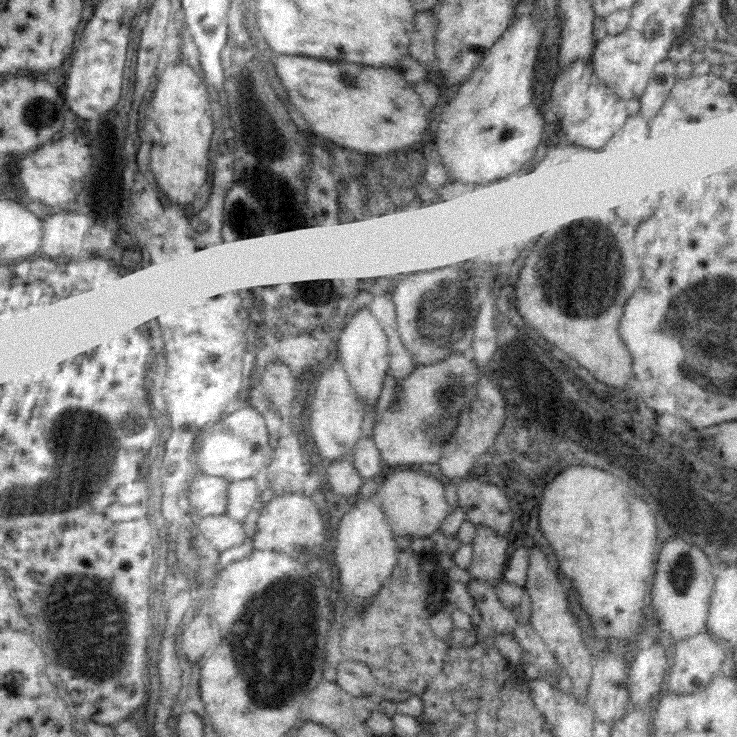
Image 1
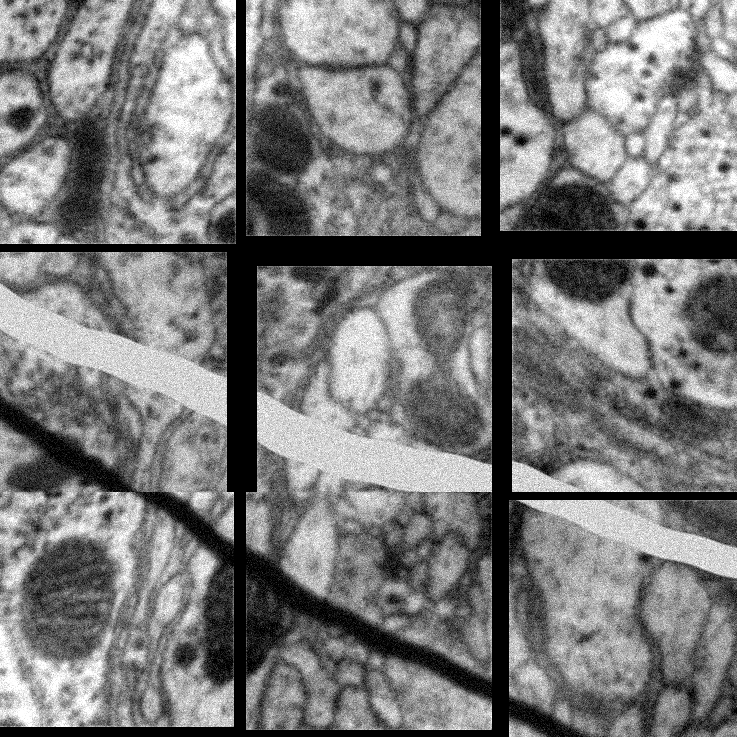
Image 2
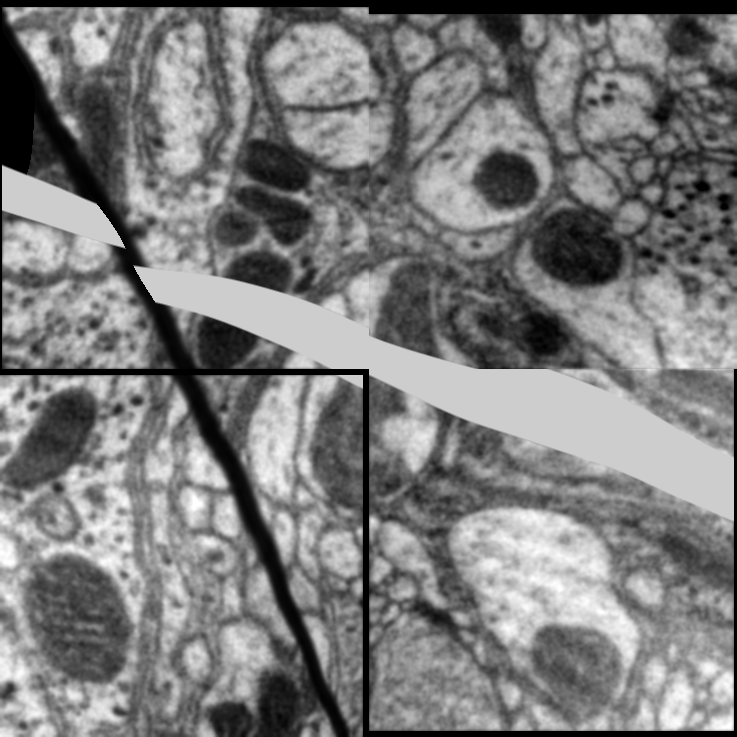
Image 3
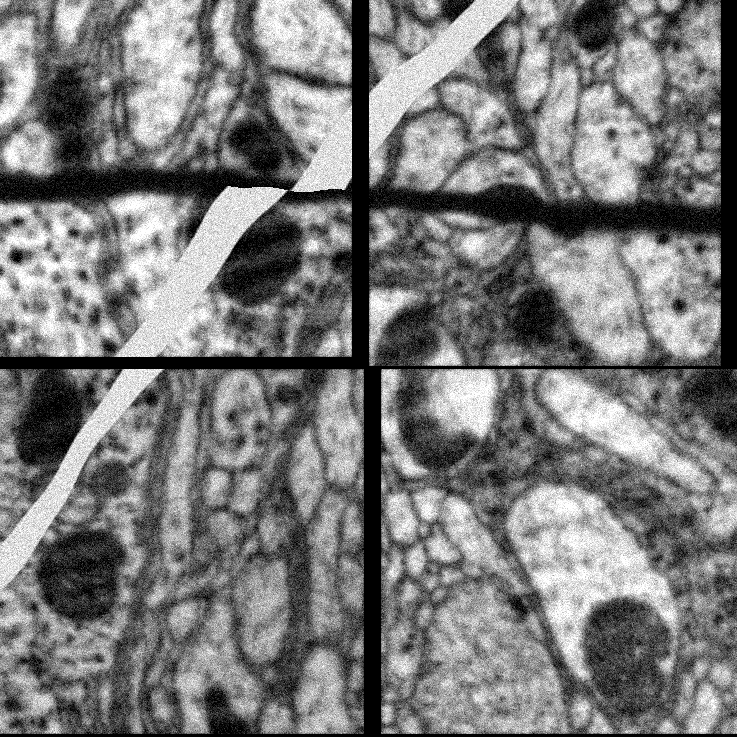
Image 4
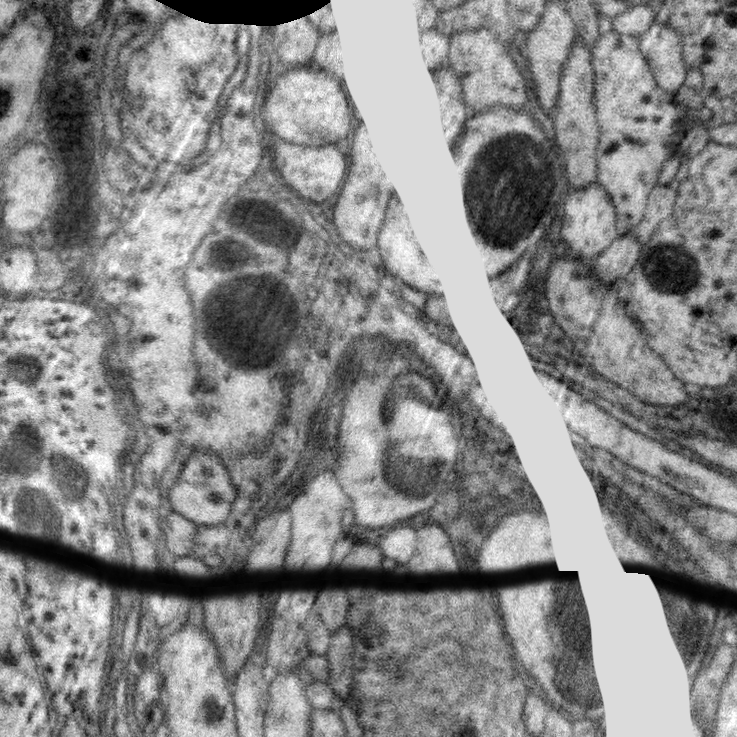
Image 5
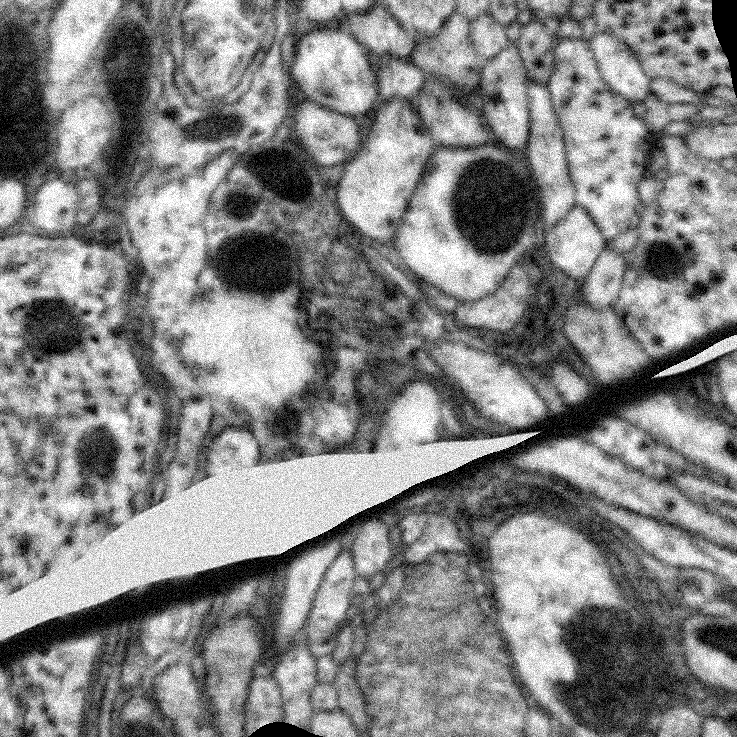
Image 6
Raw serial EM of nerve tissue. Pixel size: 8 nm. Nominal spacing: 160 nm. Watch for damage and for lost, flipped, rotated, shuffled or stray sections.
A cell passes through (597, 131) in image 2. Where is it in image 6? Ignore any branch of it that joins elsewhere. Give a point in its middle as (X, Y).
(577, 244)

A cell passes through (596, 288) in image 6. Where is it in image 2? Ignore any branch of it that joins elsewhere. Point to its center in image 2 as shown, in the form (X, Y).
(634, 176)

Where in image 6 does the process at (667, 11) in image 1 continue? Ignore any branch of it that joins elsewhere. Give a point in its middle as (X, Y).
(607, 141)

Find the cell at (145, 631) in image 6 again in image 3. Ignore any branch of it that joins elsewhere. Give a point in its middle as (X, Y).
(197, 655)

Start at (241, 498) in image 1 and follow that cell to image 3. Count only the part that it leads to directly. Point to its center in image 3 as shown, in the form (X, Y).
(227, 522)

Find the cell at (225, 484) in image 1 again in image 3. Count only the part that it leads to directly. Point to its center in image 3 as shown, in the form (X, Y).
(194, 506)

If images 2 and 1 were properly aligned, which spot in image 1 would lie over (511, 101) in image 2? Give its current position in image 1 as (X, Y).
(509, 99)

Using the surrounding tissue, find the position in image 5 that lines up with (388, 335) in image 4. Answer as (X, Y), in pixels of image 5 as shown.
(381, 386)

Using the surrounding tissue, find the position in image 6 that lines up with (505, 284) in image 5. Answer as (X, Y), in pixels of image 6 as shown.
(502, 291)

